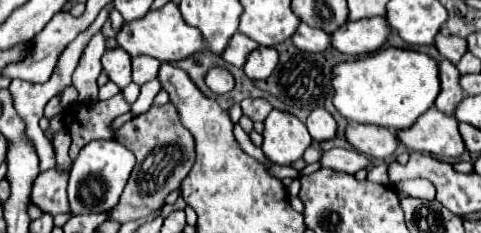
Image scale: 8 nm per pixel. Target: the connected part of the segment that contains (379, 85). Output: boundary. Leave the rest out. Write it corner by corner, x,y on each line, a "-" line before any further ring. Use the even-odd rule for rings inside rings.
386,47
364,59
338,63
338,67
334,67
332,87
332,103
348,121
374,123
392,131
408,129
438,97
438,65
424,53

